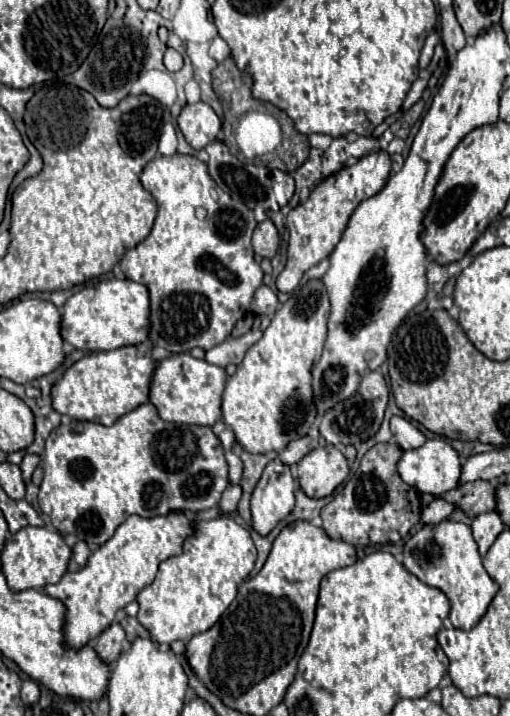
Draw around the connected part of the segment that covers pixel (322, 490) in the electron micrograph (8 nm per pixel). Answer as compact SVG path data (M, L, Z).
M321 437L319 445L298 464L298 484L310 498L330 496L348 478L348 460Z

